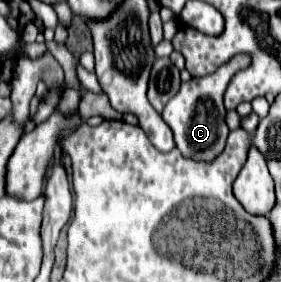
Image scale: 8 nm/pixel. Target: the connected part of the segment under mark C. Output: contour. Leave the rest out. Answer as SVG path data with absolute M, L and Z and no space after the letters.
M236 56L232 58L232 62L220 66L214 74L208 74L202 78L190 78L188 82L180 84L178 94L164 106L162 118L176 132L176 148L184 156L194 160L214 160L224 150L226 138L230 132L224 122L224 116L226 116L226 108L222 102L224 88L228 86L232 72L246 66L248 66L248 56Z

